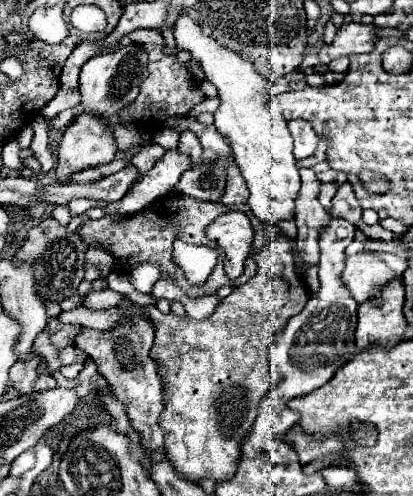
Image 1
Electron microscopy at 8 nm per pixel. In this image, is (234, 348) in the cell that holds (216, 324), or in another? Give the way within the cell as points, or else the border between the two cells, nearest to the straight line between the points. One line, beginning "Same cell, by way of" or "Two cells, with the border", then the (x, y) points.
Same cell, by way of (221, 338)

